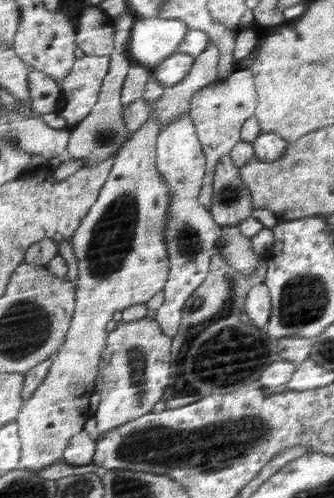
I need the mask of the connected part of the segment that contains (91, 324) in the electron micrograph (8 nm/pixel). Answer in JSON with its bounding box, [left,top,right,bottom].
[19,73,172,473]

